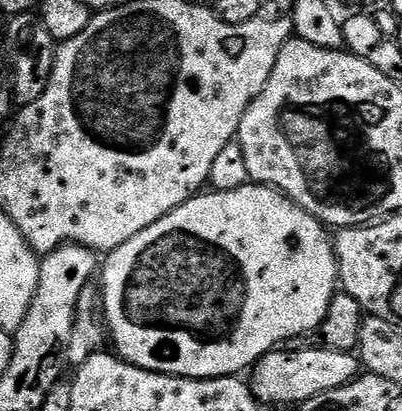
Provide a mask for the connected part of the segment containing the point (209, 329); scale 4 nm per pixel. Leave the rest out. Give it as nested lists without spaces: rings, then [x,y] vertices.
[[[248,183],[248,184],[246,184],[246,185],[242,185],[242,186],[241,186],[241,187],[237,187],[237,188],[236,188],[236,189],[234,189],[234,190],[233,190],[233,191],[203,191],[203,192],[200,192],[200,193],[199,193],[199,194],[198,194],[198,195],[196,195],[196,196],[194,196],[194,197],[190,197],[190,199],[188,199],[188,201],[186,201],[186,203],[184,203],[184,204],[183,204],[183,205],[182,205],[182,206],[181,206],[181,207],[177,207],[177,208],[176,208],[176,209],[175,209],[175,210],[174,210],[174,211],[173,211],[173,212],[172,212],[172,213],[170,213],[170,214],[169,214],[169,215],[165,215],[165,216],[164,216],[164,217],[162,217],[162,218],[161,218],[161,219],[157,219],[157,223],[153,223],[153,227],[145,227],[145,231],[141,231],[141,235],[133,235],[133,239],[129,239],[129,243],[121,243],[121,247],[117,247],[117,248],[116,248],[116,249],[114,249],[114,251],[113,251],[113,252],[111,252],[111,253],[109,253],[109,254],[106,254],[106,257],[105,257],[105,260],[104,260],[104,261],[103,261],[103,262],[102,262],[102,265],[101,265],[101,277],[102,277],[102,273],[103,273],[103,285],[102,285],[102,284],[101,284],[101,317],[102,317],[102,320],[103,320],[103,321],[104,321],[104,322],[105,322],[105,328],[106,328],[106,332],[107,332],[107,333],[108,333],[108,334],[109,334],[109,339],[110,339],[110,342],[111,342],[111,343],[112,343],[112,341],[113,341],[113,342],[114,342],[114,343],[115,343],[115,346],[113,346],[113,349],[114,349],[114,352],[115,352],[115,353],[116,353],[116,354],[118,354],[118,356],[120,356],[120,357],[122,357],[122,358],[123,358],[123,360],[125,360],[125,361],[127,361],[127,362],[128,362],[128,363],[129,363],[129,364],[130,364],[130,365],[136,365],[136,366],[137,366],[137,367],[141,367],[141,368],[142,368],[142,369],[144,369],[144,370],[145,370],[145,371],[153,371],[153,372],[154,372],[154,373],[164,373],[164,374],[165,374],[165,375],[173,375],[173,376],[174,376],[174,377],[192,377],[192,378],[193,378],[193,379],[201,379],[201,380],[202,380],[202,381],[204,381],[204,380],[205,380],[205,379],[213,379],[213,378],[214,378],[214,377],[233,377],[233,376],[236,376],[236,375],[243,375],[243,374],[246,374],[246,373],[247,373],[247,372],[248,372],[248,370],[250,370],[250,369],[251,369],[251,368],[252,368],[252,367],[254,367],[254,366],[255,366],[255,364],[256,364],[256,363],[257,363],[257,362],[258,362],[258,361],[259,361],[259,360],[261,360],[261,358],[262,358],[262,357],[263,357],[263,356],[264,356],[264,355],[265,355],[265,354],[267,354],[267,353],[269,353],[269,352],[272,352],[272,350],[274,350],[274,349],[275,349],[275,348],[276,348],[276,347],[279,347],[279,346],[282,346],[282,345],[283,345],[283,344],[284,344],[284,343],[291,343],[291,342],[283,342],[283,341],[291,341],[291,340],[293,340],[293,339],[294,339],[294,337],[303,337],[303,336],[305,336],[305,335],[306,335],[306,333],[311,333],[311,332],[313,332],[313,331],[314,331],[314,329],[315,329],[315,332],[316,332],[316,330],[318,330],[318,329],[319,329],[319,328],[320,328],[320,326],[322,326],[322,323],[323,323],[323,320],[324,320],[324,319],[325,319],[325,315],[326,315],[326,314],[327,314],[327,312],[328,312],[328,311],[329,311],[329,303],[330,303],[330,302],[331,302],[331,301],[332,301],[332,300],[333,300],[333,299],[334,299],[334,298],[335,298],[335,294],[336,294],[336,292],[337,292],[337,286],[338,286],[338,285],[339,285],[339,264],[338,264],[338,263],[337,263],[337,259],[336,259],[336,258],[335,258],[335,247],[334,247],[334,244],[333,244],[333,237],[332,237],[332,234],[331,234],[331,233],[330,233],[330,232],[328,232],[328,230],[327,230],[327,229],[326,229],[326,228],[325,228],[325,226],[324,226],[324,224],[323,224],[323,222],[321,222],[321,221],[318,221],[318,219],[317,219],[317,218],[316,218],[316,217],[314,217],[314,216],[313,216],[313,215],[309,215],[309,214],[308,214],[308,213],[306,213],[306,212],[305,212],[305,211],[304,211],[304,209],[302,209],[302,208],[301,208],[301,207],[297,207],[297,203],[293,203],[293,202],[292,202],[292,201],[290,201],[290,199],[288,199],[288,198],[287,198],[287,196],[286,196],[286,195],[284,195],[284,194],[283,194],[283,193],[280,193],[280,192],[279,192],[279,190],[278,190],[278,189],[271,189],[271,188],[269,188],[269,186],[267,186],[267,185],[256,185],[256,184],[254,184],[254,183]]]

